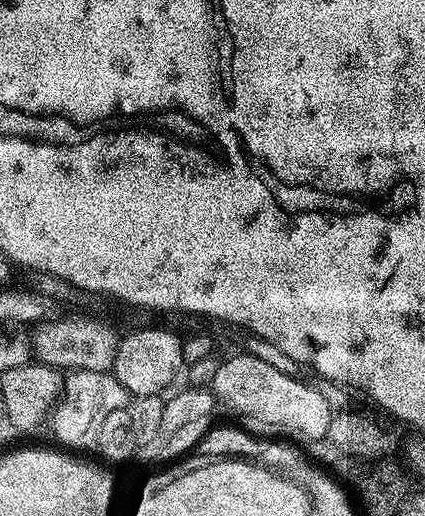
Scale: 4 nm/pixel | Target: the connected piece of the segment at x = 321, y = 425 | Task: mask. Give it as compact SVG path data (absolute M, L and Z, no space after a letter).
M241 355L230 356L219 363L212 385L215 401L221 407L223 404L250 420L259 420L270 428L279 428L294 440L309 442L322 438L330 426L332 415L332 405L326 401L324 394L320 394L320 390L316 390L306 380L280 374L276 366L260 362L258 356Z

